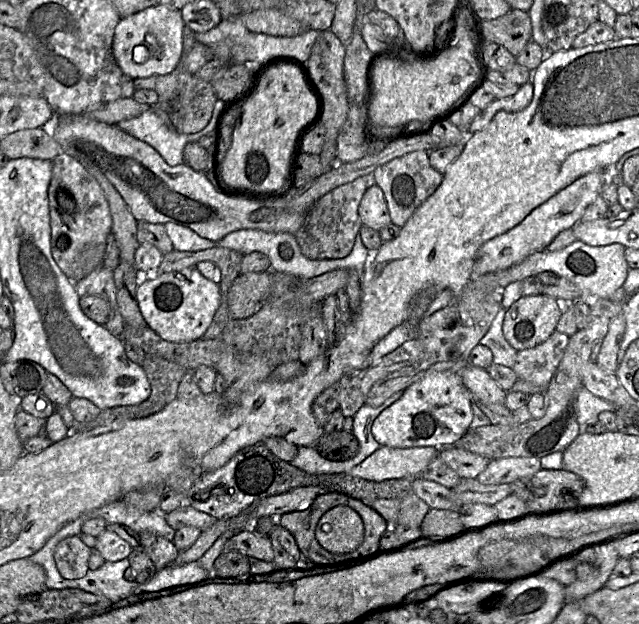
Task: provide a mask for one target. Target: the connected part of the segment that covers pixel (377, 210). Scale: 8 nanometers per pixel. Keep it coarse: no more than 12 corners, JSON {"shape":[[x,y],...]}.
{"shape":[[367,188],[359,209],[362,225],[380,231],[391,223],[382,189]]}

